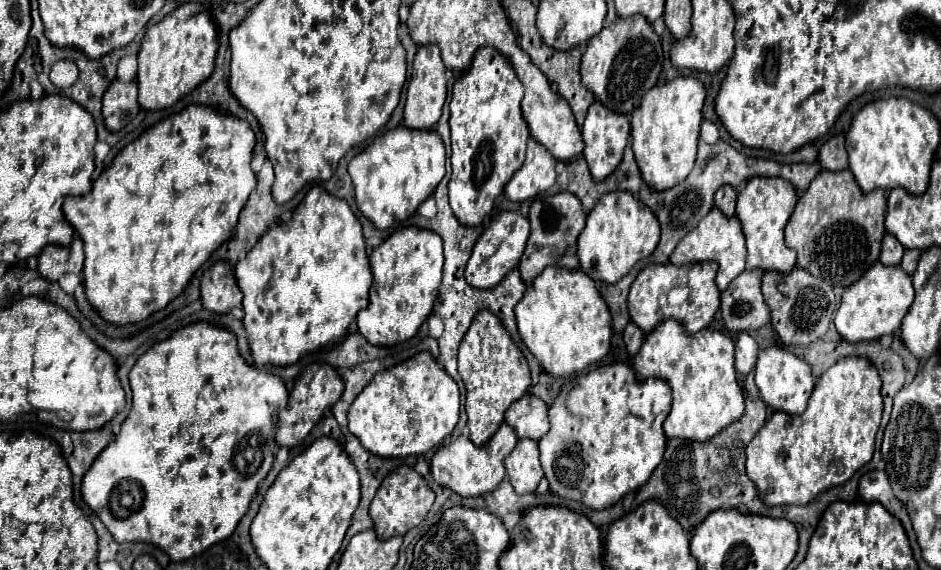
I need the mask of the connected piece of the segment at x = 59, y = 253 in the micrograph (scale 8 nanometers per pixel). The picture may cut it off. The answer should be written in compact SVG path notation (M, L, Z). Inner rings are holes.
M75 238L65 248L53 246L53 244L47 246L37 258L37 262L39 262L37 270L45 280L57 282L59 276L63 276L63 274L69 274L69 272L81 274L83 260L85 260L83 242L81 242L81 238Z

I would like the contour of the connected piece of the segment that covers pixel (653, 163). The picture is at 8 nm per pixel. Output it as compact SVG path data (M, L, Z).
M679 76L663 86L653 86L641 106L631 114L633 152L643 180L655 190L669 190L683 182L693 170L699 128L703 122L705 88L695 76Z

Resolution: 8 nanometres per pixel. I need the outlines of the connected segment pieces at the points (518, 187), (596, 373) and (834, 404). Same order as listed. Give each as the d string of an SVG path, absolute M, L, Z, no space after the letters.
M529 138L525 162L505 186L505 196L513 202L523 202L527 198L535 198L537 194L543 194L557 180L555 166L557 160L551 156L551 152Z
M617 362L599 366L575 382L563 386L559 396L549 408L551 430L539 440L541 466L549 480L549 490L561 498L581 502L593 510L611 508L627 492L637 490L649 480L649 474L663 458L667 436L663 434L663 422L671 410L671 388L661 378L637 380L629 364Z
M847 356L833 364L823 376L819 376L815 390L809 398L809 406L799 416L789 416L775 412L767 424L757 432L757 436L747 446L747 476L757 486L761 500L767 506L787 506L787 504L807 504L819 492L845 484L863 464L873 458L875 434L879 430L883 412L881 400L881 378L877 368L863 356Z

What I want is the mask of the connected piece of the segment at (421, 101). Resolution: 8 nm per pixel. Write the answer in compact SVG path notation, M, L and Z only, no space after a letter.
M435 44L419 46L415 62L413 62L413 74L407 86L407 102L405 102L405 126L417 128L417 130L429 130L435 128L435 124L441 118L441 108L445 104L447 88L445 88L445 66L439 54L439 48Z

